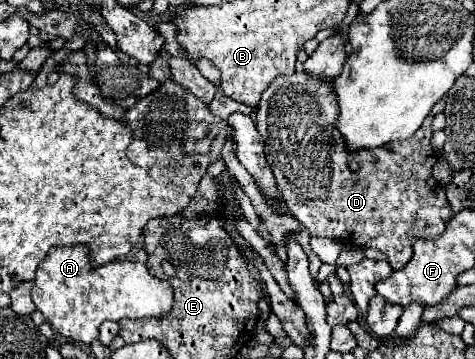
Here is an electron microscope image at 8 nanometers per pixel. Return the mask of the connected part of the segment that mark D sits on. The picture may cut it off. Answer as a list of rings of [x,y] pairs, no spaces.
[[[307,72],[295,76],[279,76],[263,92],[257,106],[255,126],[265,142],[265,156],[275,174],[277,188],[283,194],[289,212],[309,230],[311,236],[337,238],[349,246],[369,246],[387,254],[393,270],[399,270],[413,256],[413,242],[417,238],[437,238],[445,232],[453,210],[445,196],[445,188],[429,186],[431,168],[437,156],[429,144],[433,116],[445,110],[445,100],[433,106],[425,124],[407,140],[395,140],[373,150],[347,152],[345,140],[337,130],[339,108],[335,100],[335,80],[317,80]]]

